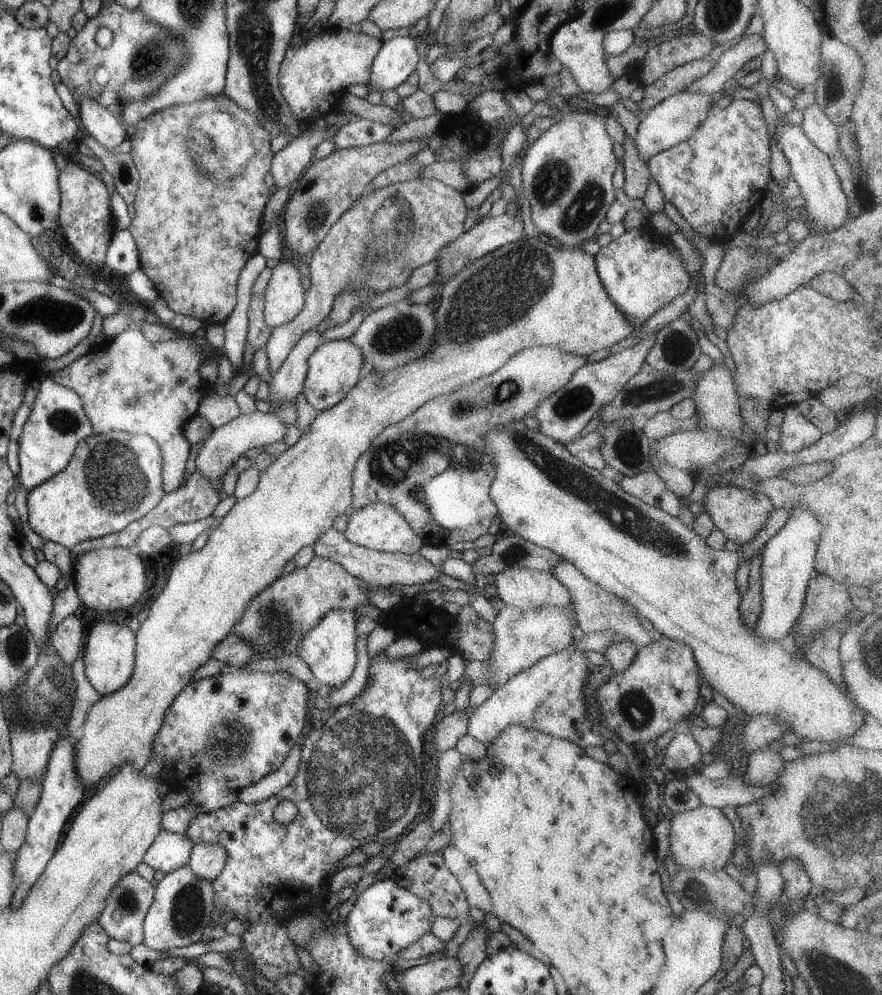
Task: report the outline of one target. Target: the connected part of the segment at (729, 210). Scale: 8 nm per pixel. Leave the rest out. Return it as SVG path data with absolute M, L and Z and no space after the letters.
M733 99L726 108L711 105L706 120L690 138L652 156L647 166L665 198L674 204L696 235L727 245L742 230L743 219L752 208L760 206L767 193L767 184L772 179L770 139L761 104Z

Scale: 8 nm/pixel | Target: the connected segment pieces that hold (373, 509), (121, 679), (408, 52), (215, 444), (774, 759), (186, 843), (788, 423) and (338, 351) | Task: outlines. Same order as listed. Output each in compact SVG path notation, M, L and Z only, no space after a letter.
M372 502L363 508L354 510L348 516L348 528L343 535L354 544L387 553L412 554L419 551L424 544L422 538L412 530L406 518L394 506L388 506L384 502Z
M100 621L92 628L86 640L83 661L88 680L101 695L113 693L130 680L135 667L135 644L135 633L128 626Z
M394 37L383 41L372 67L370 87L383 92L396 89L417 68L418 50L410 37Z
M258 410L239 415L226 425L216 427L213 430L213 433L207 438L198 452L195 461L197 470L210 480L210 484L214 486L214 490L220 494L223 501L227 495L220 488L219 482L220 478L223 478L222 474L224 474L224 471L228 467L232 467L238 458L248 450L260 446L265 447L284 440L287 425L278 416L274 416L271 413L264 414L264 412L259 412Z
M769 748L749 753L748 757L748 767L742 776L749 785L761 787L770 785L786 762Z
M161 830L143 854L143 862L155 871L171 873L187 864L194 845L184 833Z
M790 404L784 409L785 421L780 426L780 442L778 451L786 453L799 452L814 445L823 433L812 422L809 422L800 413L796 404Z
M330 340L319 345L314 354L308 358L308 371L303 386L303 394L308 403L317 412L330 409L346 398L346 394L356 386L360 380L364 358L362 350L354 346L350 340Z

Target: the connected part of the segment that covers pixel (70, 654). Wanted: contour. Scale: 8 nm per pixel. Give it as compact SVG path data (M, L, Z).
M68 615L51 634L51 644L62 657L62 660L69 665L78 658L78 654L83 650L82 625L76 615Z

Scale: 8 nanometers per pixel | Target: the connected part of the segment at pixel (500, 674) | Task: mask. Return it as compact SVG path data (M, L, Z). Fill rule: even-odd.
M506 605L498 611L493 627L495 645L490 658L487 661L467 661L461 677L470 680L473 688L478 684L503 685L515 674L534 666L541 658L572 645L575 624L569 608L546 605L523 611L514 605Z

